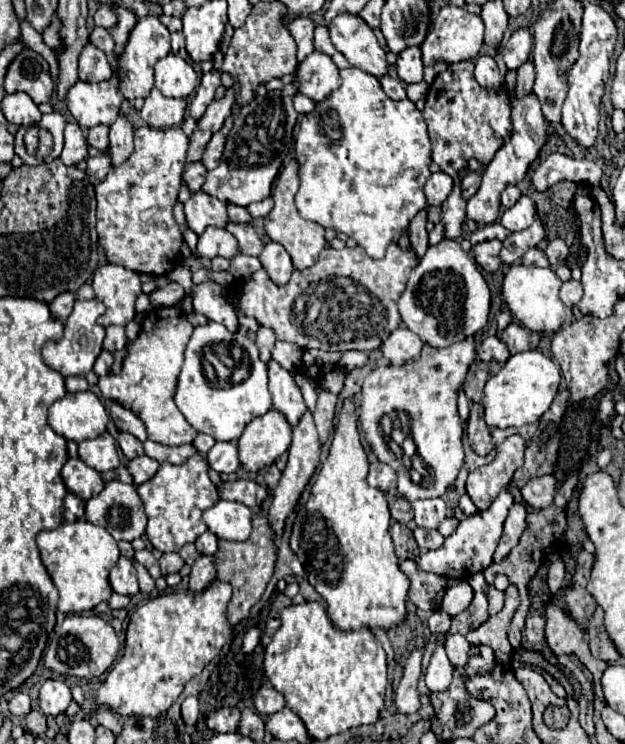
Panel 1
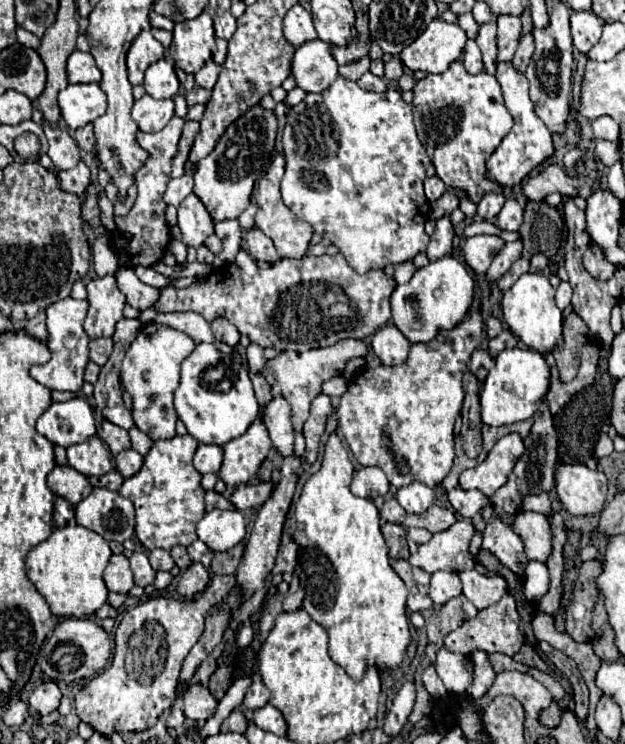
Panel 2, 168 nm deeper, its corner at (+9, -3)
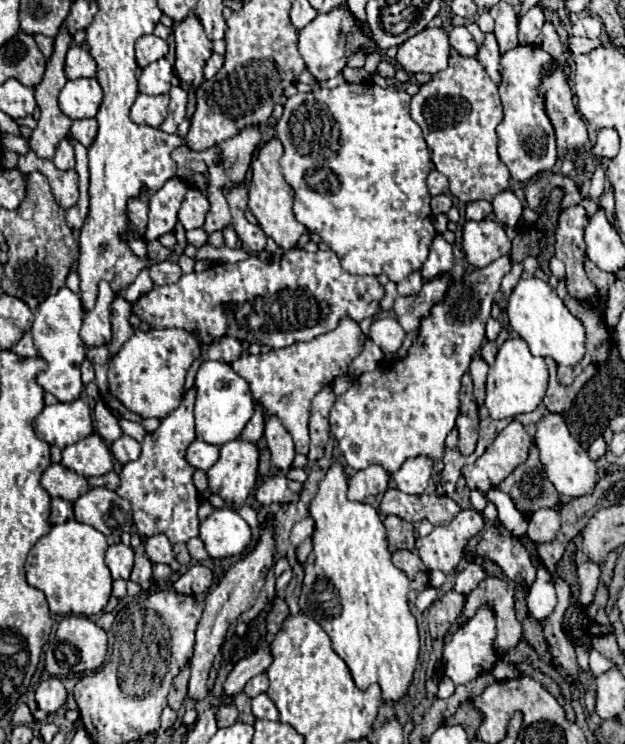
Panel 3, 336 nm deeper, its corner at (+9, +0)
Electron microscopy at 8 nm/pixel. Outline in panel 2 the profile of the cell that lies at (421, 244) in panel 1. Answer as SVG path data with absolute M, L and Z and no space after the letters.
M404 261L404 263L396 265L394 279L396 279L398 283L406 283L406 281L410 281L410 277L414 275L414 271L416 271L416 265L414 265L412 261Z

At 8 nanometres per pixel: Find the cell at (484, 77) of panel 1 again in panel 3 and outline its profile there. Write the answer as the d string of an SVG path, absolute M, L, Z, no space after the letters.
M454 26L448 32L448 40L450 40L450 46L456 48L464 56L476 56L478 54L476 42L474 42L472 34L466 30L466 26Z

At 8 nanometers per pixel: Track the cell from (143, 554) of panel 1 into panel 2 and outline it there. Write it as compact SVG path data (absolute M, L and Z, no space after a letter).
M134 551L134 555L130 557L130 569L132 569L132 573L134 573L134 583L136 583L136 585L146 587L146 585L152 585L152 583L154 583L156 571L150 567L146 553Z

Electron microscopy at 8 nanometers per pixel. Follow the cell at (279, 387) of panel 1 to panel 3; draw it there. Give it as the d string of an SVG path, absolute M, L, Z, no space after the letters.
M272 416L266 422L264 438L266 438L266 444L272 454L272 460L270 460L272 466L276 466L282 472L288 472L292 468L292 460L294 460L294 442L292 442L288 430L280 424L280 420L276 416Z

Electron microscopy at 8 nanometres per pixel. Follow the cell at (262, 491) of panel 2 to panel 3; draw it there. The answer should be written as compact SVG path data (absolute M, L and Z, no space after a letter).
M278 474L278 476L272 476L268 478L258 490L256 490L256 500L260 504L272 504L272 502L278 502L278 504L284 504L284 502L296 502L300 492L302 492L302 482L294 482L290 478L286 478L284 474Z

